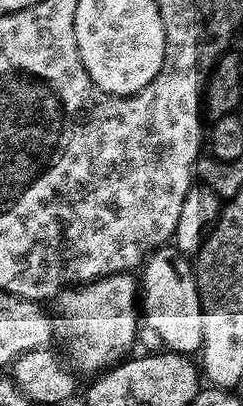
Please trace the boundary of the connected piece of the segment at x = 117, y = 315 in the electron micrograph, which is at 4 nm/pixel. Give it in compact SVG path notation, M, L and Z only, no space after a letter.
M118 272L91 284L65 288L54 297L54 304L53 324L58 339L60 336L67 347L66 359L76 373L98 374L114 368L130 353L127 351L131 347L136 347L141 312L137 307L137 280L131 272Z

